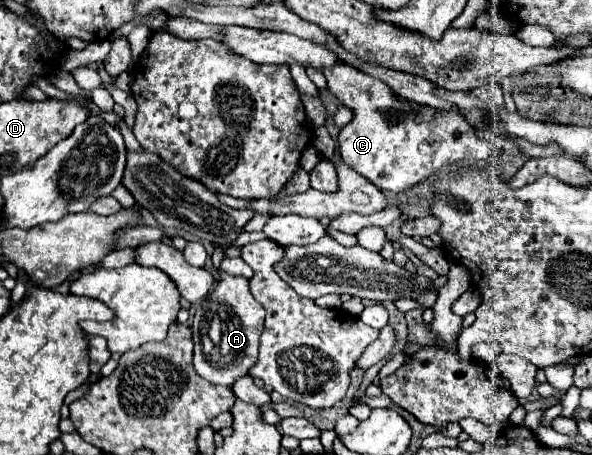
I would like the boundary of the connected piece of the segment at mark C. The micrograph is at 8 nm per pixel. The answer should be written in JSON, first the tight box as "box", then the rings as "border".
{"box":[324,64,496,192],"border":[[[338,64],[338,68],[330,68],[330,72],[324,72],[326,80],[328,80],[328,90],[344,104],[352,110],[352,122],[348,122],[342,130],[340,130],[340,154],[346,160],[346,164],[350,164],[356,172],[360,172],[362,176],[366,176],[372,184],[376,184],[382,190],[388,192],[406,192],[412,186],[430,180],[436,172],[440,172],[442,168],[450,166],[450,164],[458,164],[462,160],[472,160],[472,162],[484,162],[488,158],[492,158],[492,154],[496,152],[496,148],[492,146],[490,140],[480,138],[474,128],[466,122],[464,116],[460,116],[456,110],[440,110],[440,108],[430,108],[430,106],[422,106],[404,98],[398,98],[396,92],[392,92],[392,88],[388,84],[384,84],[378,78],[366,76],[364,72],[356,70],[350,64]]]}

